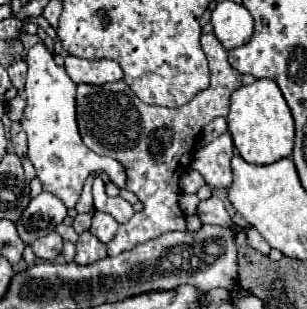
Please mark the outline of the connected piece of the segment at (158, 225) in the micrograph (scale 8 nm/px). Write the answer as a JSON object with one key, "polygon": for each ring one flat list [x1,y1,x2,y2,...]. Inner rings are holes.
{"polygon":[[213,33,201,35,201,45,209,61,211,85,179,109,147,105,137,99,123,81,77,85,77,121,83,143,95,153,117,159,127,171,127,189,143,203,143,211,135,213,129,223,119,225,115,239,107,243,107,253,111,257,163,233,185,231,185,215,177,201,181,195,179,177,193,161,195,145,203,127,215,117,225,117,229,113,229,97,241,87,241,73,229,65,227,49,217,41,217,37],[135,109,139,113,139,133,135,133]]}

